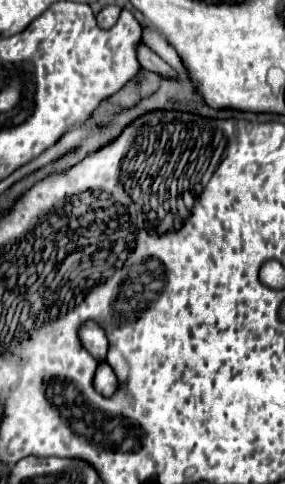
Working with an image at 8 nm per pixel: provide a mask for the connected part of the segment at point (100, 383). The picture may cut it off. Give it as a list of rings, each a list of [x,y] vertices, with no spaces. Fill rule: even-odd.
[[[102,362],[102,368],[96,370],[94,374],[94,390],[100,392],[102,396],[112,396],[118,388],[118,380],[116,380],[116,374],[112,372],[112,368]]]

